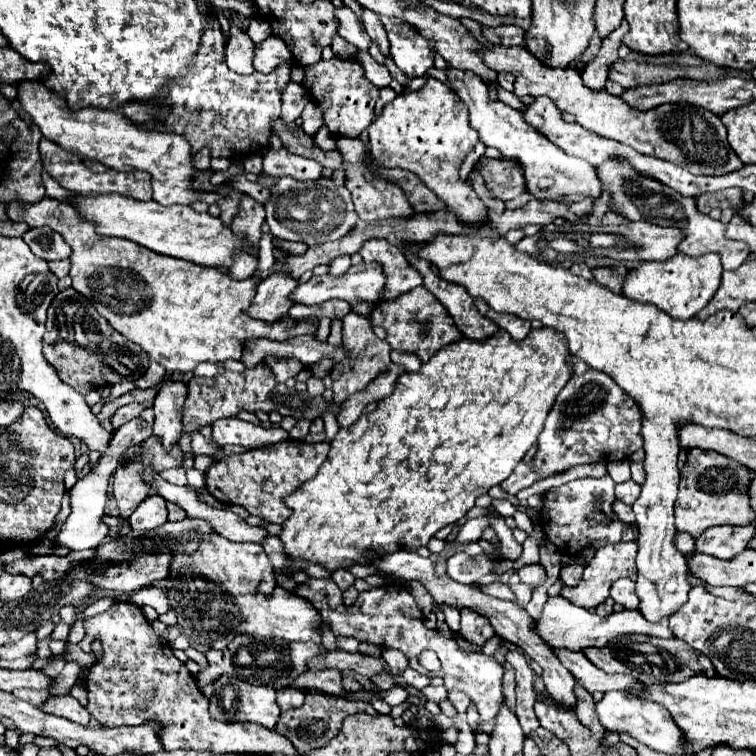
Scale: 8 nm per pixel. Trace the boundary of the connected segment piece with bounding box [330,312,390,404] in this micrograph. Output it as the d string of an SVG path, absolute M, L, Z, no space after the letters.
M354 312L346 314L346 318L342 322L342 334L344 334L346 350L350 350L350 362L344 362L342 366L338 366L338 374L330 374L332 376L334 402L338 402L338 404L342 404L350 394L364 390L390 364L390 344L382 342L374 336L370 318L358 316Z

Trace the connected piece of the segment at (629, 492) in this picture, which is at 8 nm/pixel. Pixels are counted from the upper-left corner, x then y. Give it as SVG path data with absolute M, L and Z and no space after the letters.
M634 480L616 484L616 498L622 500L624 504L634 504L636 498L638 498L638 494L640 494L640 486Z

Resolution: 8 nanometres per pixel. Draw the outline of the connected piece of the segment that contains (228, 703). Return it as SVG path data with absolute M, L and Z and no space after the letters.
M220 676L214 684L214 694L210 698L210 714L222 722L256 722L264 728L274 728L280 716L280 708L276 704L276 690L268 686L252 686L244 680L236 680L230 676Z

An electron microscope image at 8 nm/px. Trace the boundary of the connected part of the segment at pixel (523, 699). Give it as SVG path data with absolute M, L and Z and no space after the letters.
M510 650L506 654L506 662L510 662L516 670L516 716L524 730L524 736L530 736L540 726L534 714L534 671L520 650Z

